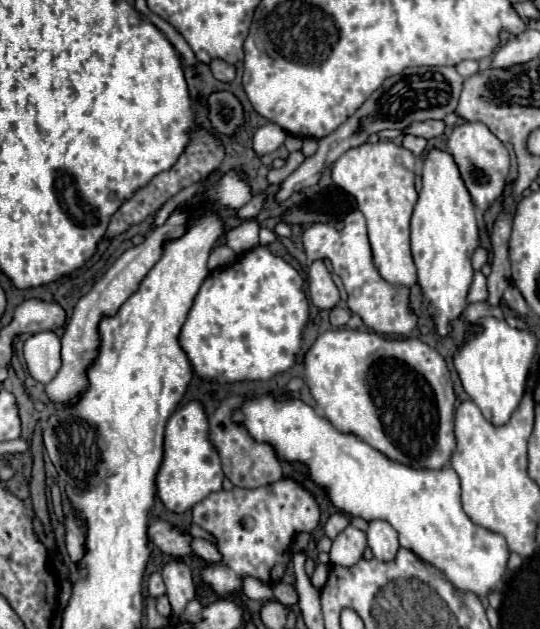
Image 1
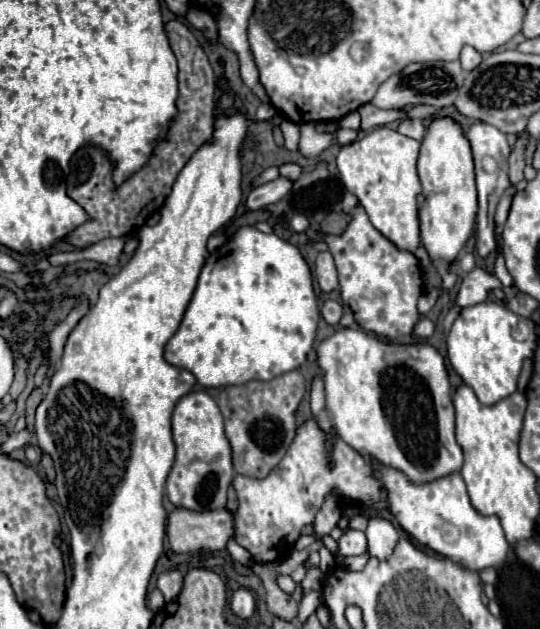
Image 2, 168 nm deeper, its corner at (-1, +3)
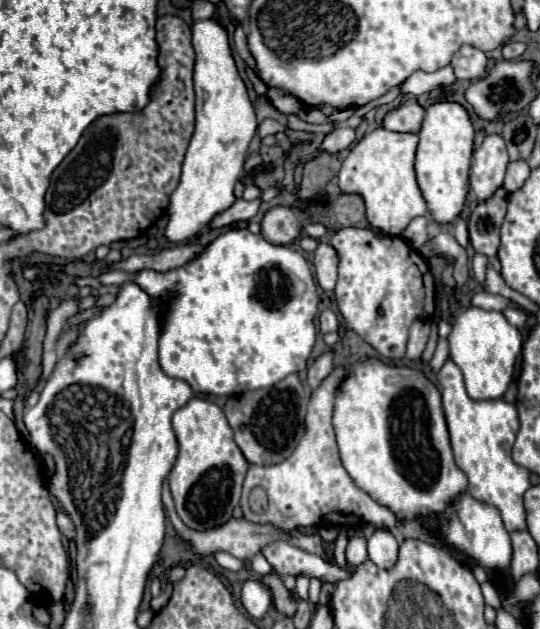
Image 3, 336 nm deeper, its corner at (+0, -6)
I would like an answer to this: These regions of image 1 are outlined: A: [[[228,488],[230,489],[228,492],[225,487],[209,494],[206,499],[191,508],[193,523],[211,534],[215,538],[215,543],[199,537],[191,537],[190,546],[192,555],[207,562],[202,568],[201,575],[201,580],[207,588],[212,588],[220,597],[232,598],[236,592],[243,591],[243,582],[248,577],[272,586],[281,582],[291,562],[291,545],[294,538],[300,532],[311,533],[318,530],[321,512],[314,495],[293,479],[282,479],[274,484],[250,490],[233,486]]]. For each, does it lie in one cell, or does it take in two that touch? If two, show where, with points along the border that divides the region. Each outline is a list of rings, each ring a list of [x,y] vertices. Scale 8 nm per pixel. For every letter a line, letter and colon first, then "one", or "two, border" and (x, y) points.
A: two, border (215, 543), (215, 548), (220, 554), (220, 560), (207, 563)

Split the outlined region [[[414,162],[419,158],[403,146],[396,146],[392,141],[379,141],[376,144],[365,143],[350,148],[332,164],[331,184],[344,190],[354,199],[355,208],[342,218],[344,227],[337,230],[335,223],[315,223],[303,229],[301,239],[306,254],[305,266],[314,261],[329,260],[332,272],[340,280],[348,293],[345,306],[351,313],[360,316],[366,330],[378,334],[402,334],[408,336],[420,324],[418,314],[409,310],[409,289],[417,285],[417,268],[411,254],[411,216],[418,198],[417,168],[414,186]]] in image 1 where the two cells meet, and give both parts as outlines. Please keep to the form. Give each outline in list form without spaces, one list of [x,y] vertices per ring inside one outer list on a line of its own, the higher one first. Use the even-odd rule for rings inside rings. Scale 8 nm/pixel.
[[[392,141],[365,143],[350,148],[332,164],[331,184],[354,199],[367,224],[372,262],[378,275],[391,286],[412,289],[417,285],[417,268],[411,254],[411,216],[418,198],[417,168],[414,186],[414,162],[419,158]]]
[[[356,207],[342,218],[344,227],[337,230],[335,223],[315,223],[303,229],[301,239],[306,254],[305,266],[308,268],[314,261],[329,260],[332,272],[340,280],[348,293],[345,306],[351,313],[360,316],[366,330],[378,334],[402,334],[408,336],[420,324],[418,314],[409,310],[409,288],[391,286],[378,275],[373,262],[372,250],[367,235],[365,217]]]

